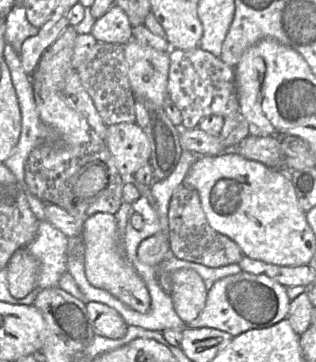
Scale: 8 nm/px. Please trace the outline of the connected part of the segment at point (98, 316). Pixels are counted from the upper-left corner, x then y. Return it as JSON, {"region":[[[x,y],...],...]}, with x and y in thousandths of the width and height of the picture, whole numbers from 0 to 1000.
{"region":[[[313,834],[272,837],[272,854],[304,928],[380,936],[396,925],[402,898],[364,854]]]}

